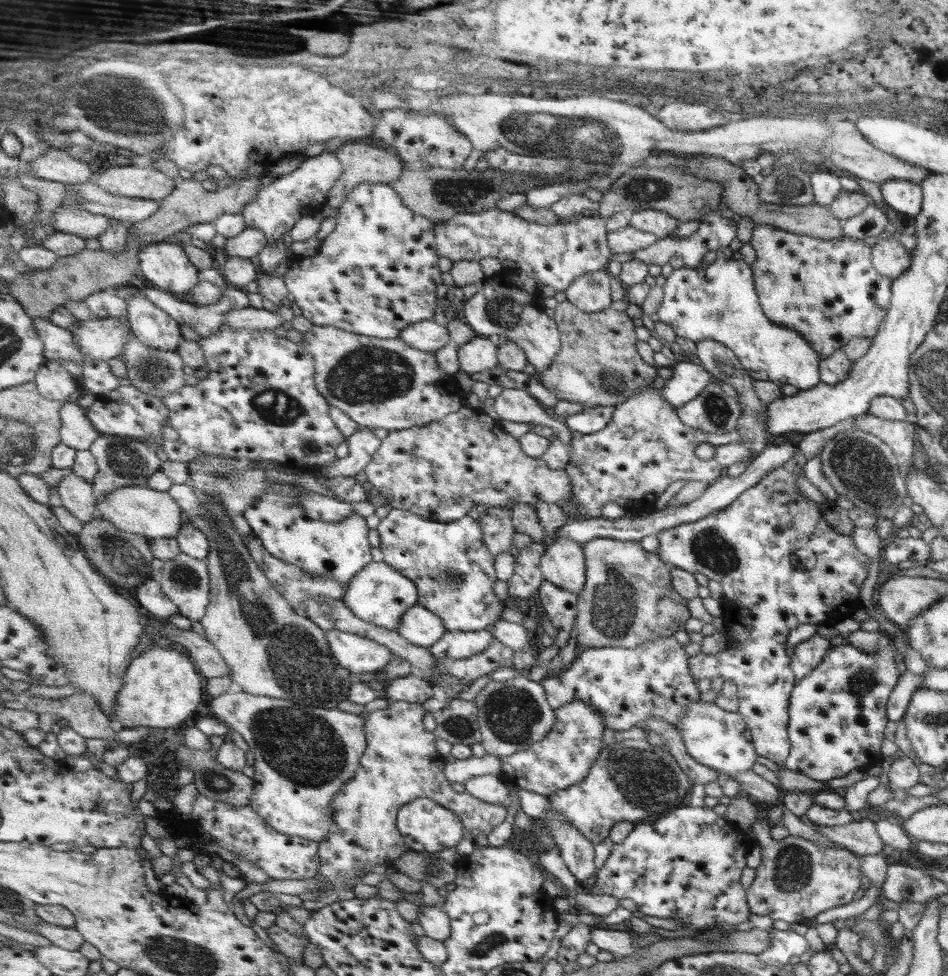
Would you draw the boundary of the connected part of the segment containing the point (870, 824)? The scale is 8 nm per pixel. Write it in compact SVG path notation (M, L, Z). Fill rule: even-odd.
M864 815L846 825L815 825L815 830L834 846L847 849L856 856L882 855L885 846L876 832L875 820Z

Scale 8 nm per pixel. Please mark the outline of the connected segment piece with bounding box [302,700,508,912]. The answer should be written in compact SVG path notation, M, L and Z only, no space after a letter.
M389 700L389 707L386 710L377 710L367 714L367 738L369 748L362 758L361 770L357 776L336 797L336 823L338 830L330 834L328 838L319 844L320 855L323 865L320 866L320 874L316 877L322 879L324 888L318 888L315 892L322 892L316 901L303 901L304 908L310 912L323 909L325 906L338 901L347 901L356 898L355 886L360 883L358 879L372 872L372 867L395 862L402 858L408 850L412 850L412 844L406 843L406 838L399 828L399 814L404 806L414 802L416 799L426 797L450 808L460 816L466 825L468 836L471 838L478 834L492 834L496 826L500 826L508 818L508 804L492 804L484 799L476 798L467 791L463 794L452 788L452 782L447 778L447 759L438 752L436 740L438 736L428 732L424 718L428 710L422 703L411 703L408 701Z

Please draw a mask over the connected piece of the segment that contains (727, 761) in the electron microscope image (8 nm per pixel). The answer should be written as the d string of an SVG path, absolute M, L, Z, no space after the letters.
M692 701L690 706L687 706L687 714L683 716L683 721L679 723L679 729L681 730L682 737L685 739L685 744L687 745L687 750L689 754L710 770L714 770L716 775L720 776L720 780L724 780L728 777L736 777L740 772L745 772L751 770L754 764L756 764L756 758L758 758L758 752L755 751L754 740L752 739L751 729L747 726L746 720L743 719L743 716L739 714L739 712L730 712L726 710L722 710L720 706L717 706L716 703L707 703L703 701Z

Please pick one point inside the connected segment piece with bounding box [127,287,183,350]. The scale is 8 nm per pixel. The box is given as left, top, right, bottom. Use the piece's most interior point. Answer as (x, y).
(153, 325)

